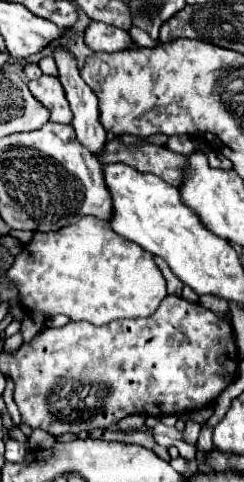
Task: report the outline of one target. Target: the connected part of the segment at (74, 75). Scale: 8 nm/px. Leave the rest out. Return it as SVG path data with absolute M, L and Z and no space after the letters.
M55 50L55 62L59 68L59 80L65 88L67 100L73 110L73 122L79 144L83 144L91 154L101 154L107 142L107 132L99 122L99 108L95 92L79 78L79 68L67 50Z

